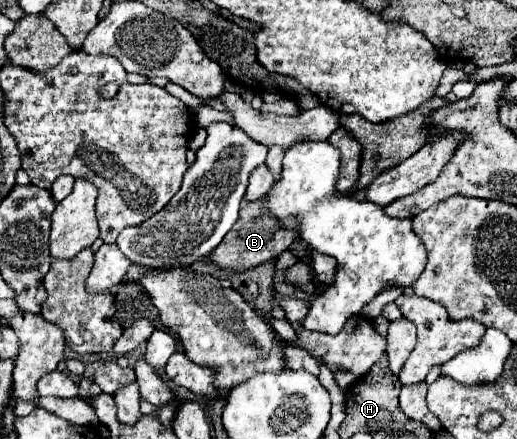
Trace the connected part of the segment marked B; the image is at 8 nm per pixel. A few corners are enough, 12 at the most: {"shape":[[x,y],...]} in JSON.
{"shape":[[243,199],[235,229],[209,255],[221,269],[277,259],[297,237]]}

